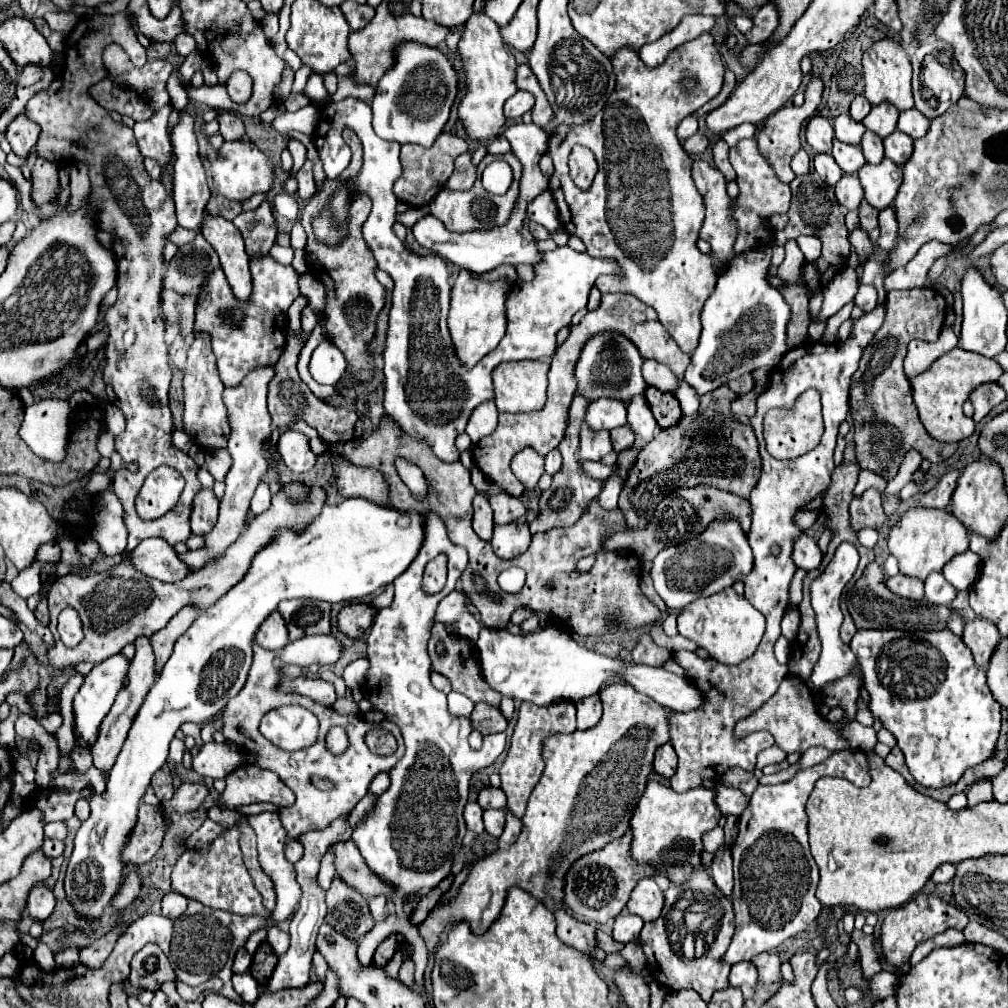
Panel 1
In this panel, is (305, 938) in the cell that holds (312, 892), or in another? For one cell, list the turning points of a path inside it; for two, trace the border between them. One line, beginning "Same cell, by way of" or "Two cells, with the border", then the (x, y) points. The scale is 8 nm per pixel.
Same cell, by way of (308, 919)

